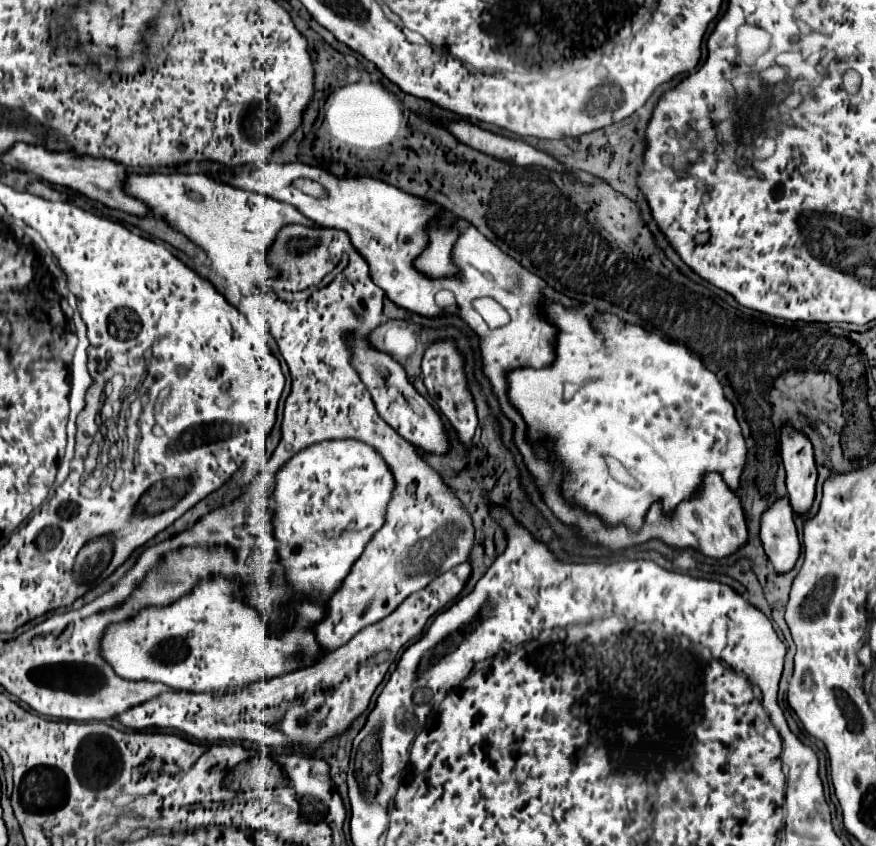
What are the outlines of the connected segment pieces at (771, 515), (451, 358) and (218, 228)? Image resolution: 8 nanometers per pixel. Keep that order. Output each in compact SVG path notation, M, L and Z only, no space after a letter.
M778 499L762 517L762 545L778 575L794 569L800 557L800 539L788 499Z
M444 341L444 343L428 347L428 351L424 353L424 359L422 359L422 377L424 377L424 385L428 389L428 395L430 395L432 403L450 421L450 425L458 433L458 439L464 443L464 447L470 447L476 425L478 425L478 419L476 419L476 409L474 409L472 395L468 391L466 377L464 377L464 371L462 371L462 357L456 351L456 345L452 341Z
M128 175L128 193L142 199L154 215L162 217L168 225L176 227L190 241L200 245L208 253L212 269L224 279L234 281L244 295L256 291L268 279L276 277L278 271L268 265L268 251L282 227L292 223L316 227L314 221L304 217L296 207L288 203L232 187L206 175Z

